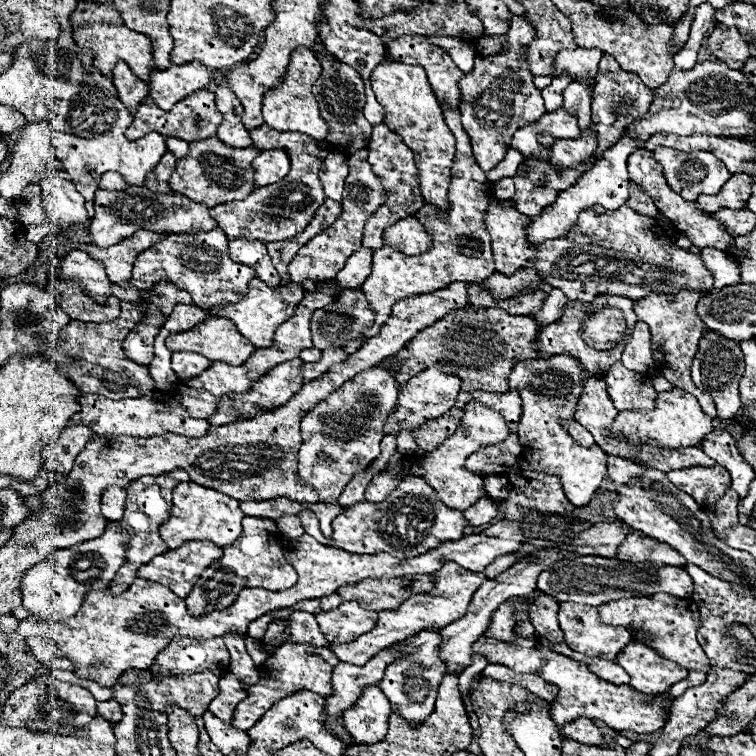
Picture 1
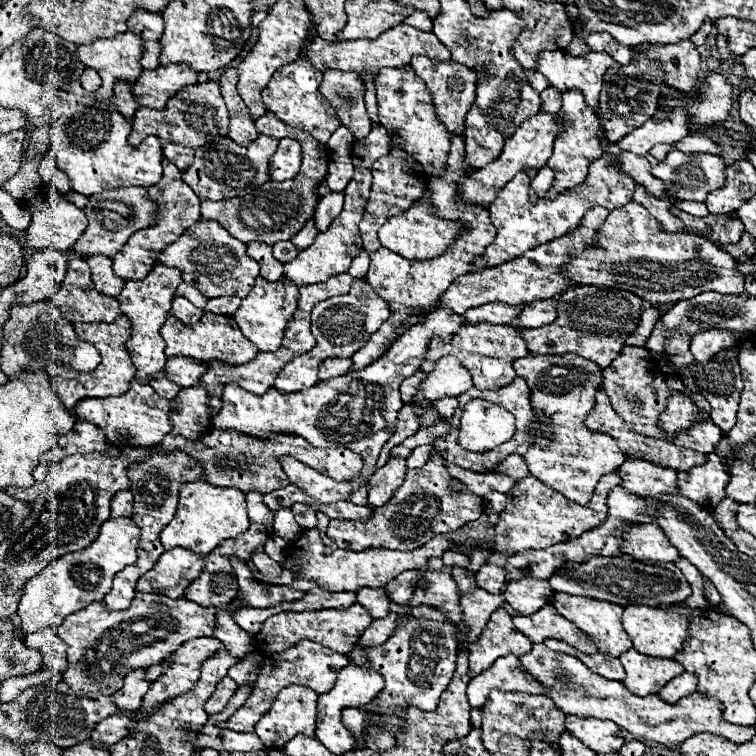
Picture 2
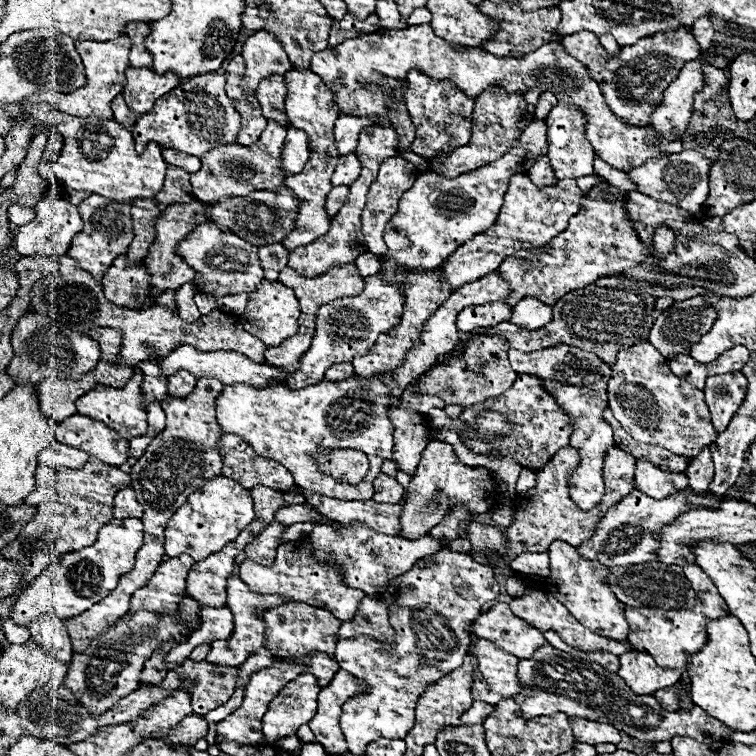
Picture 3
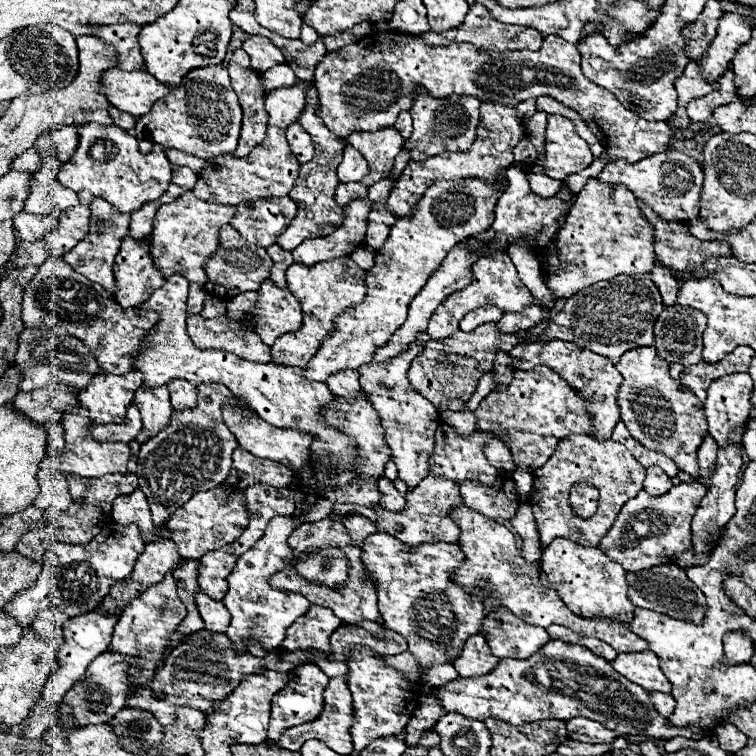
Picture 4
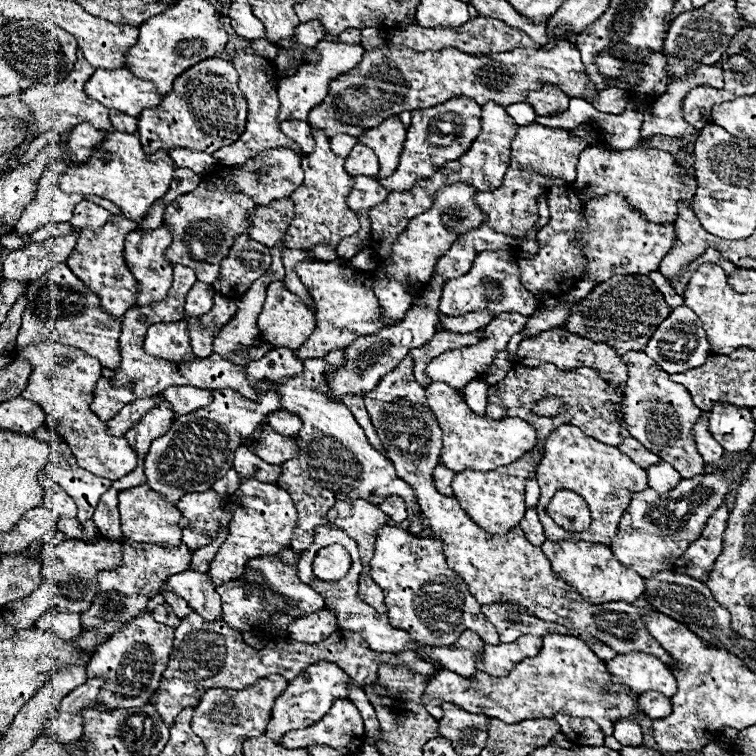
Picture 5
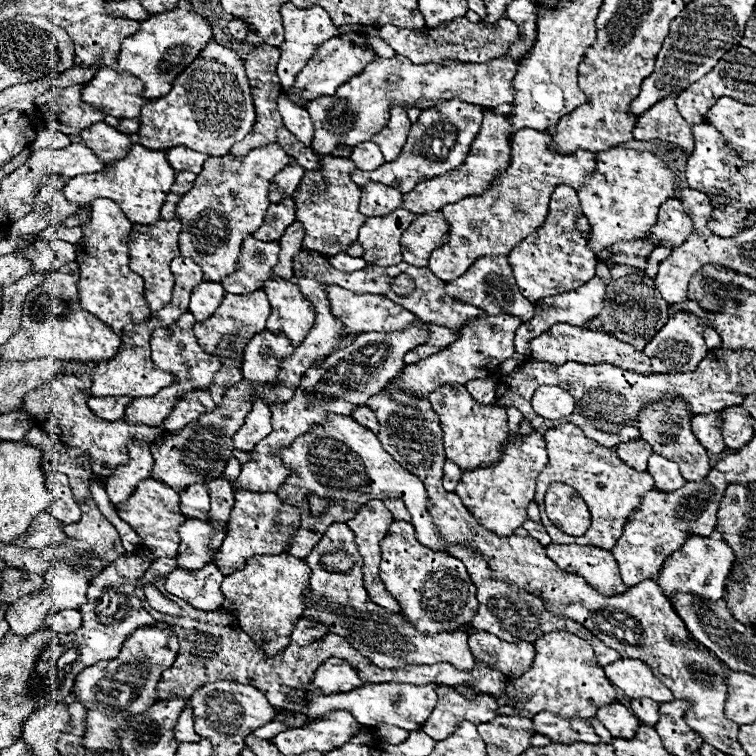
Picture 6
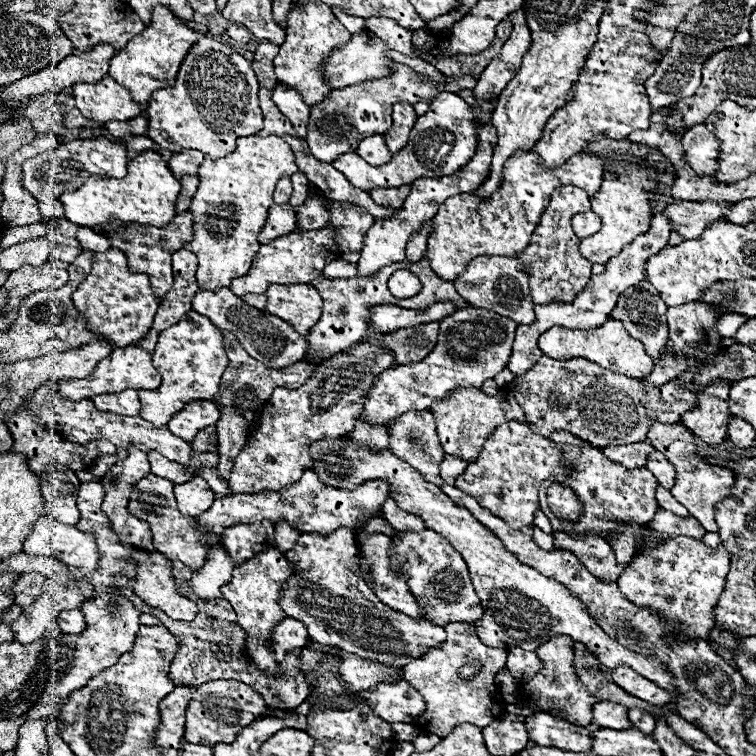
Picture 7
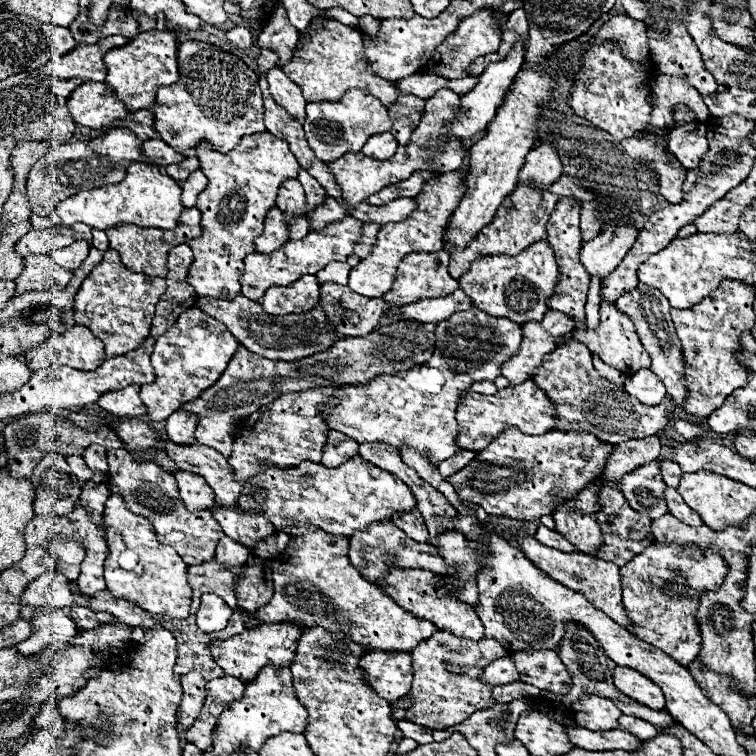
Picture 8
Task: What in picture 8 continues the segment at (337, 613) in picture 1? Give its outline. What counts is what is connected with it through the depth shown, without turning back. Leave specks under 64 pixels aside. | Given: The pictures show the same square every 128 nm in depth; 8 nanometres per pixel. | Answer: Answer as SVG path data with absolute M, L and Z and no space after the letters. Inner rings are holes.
M258 624L254 628L246 628L242 634L232 636L228 640L214 640L210 644L210 652L214 662L224 668L226 676L236 676L242 682L250 682L258 676L258 672L264 666L280 666L280 668L288 668L294 660L294 652L296 652L296 642L300 638L302 630L298 626L290 626L290 624Z

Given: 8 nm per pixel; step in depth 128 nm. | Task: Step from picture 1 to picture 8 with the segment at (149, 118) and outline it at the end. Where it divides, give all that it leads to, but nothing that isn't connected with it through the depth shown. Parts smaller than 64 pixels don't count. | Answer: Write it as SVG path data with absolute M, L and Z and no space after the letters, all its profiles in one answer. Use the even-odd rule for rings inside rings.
M182 42L178 46L178 66L180 66L180 80L172 86L162 86L156 92L156 102L152 106L154 112L154 130L160 138L170 144L178 152L186 152L196 148L198 142L206 140L218 152L230 152L230 148L238 146L242 136L264 132L264 106L262 106L262 92L258 86L258 76L234 54L206 44L206 42Z

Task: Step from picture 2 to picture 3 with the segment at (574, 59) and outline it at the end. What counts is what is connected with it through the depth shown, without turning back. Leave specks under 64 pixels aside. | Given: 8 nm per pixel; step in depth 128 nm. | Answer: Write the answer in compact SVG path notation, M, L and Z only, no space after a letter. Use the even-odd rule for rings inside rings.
M420 24L408 26L404 30L378 30L354 40L346 40L334 48L316 52L310 70L318 74L322 82L332 90L340 114L348 116L372 116L388 120L390 108L386 106L386 102L396 100L392 96L394 88L402 84L410 70L422 70L432 80L452 80L470 98L478 98L484 90L500 84L508 94L524 94L530 88L538 88L540 92L554 92L560 102L582 108L586 120L586 136L592 142L596 154L610 166L624 172L642 166L646 160L658 158L664 152L684 150L680 140L666 142L664 138L658 138L654 128L630 126L622 118L618 118L604 102L596 80L590 78L588 70L582 68L578 60L566 54L560 42L544 44L536 52L522 58L494 56L482 48L456 50L446 40L438 38L428 24Z

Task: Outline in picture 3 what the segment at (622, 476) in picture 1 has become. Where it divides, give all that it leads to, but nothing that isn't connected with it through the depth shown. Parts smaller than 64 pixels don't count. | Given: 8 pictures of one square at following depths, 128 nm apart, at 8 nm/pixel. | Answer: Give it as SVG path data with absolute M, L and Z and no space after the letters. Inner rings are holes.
M638 460L634 486L636 486L636 490L646 492L648 496L662 498L662 496L670 496L670 492L686 490L688 488L688 478L682 472L670 474L670 472L660 470L652 462Z

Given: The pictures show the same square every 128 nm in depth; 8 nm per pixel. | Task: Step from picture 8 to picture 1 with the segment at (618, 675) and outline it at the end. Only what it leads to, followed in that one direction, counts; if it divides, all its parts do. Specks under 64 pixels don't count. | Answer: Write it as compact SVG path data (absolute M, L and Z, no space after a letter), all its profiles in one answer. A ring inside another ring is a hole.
M630 642L618 656L616 662L630 674L630 688L646 694L662 694L674 682L680 682L688 676L688 670L658 656L646 644Z

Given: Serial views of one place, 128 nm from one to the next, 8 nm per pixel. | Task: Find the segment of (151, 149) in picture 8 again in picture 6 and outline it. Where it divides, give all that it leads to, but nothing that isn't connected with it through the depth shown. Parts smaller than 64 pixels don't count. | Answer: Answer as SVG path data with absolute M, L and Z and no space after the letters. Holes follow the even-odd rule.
M104 122L92 124L90 128L82 130L80 136L82 136L84 144L90 146L102 162L122 160L122 158L126 158L126 154L134 146L134 140L130 136L114 130L112 126L104 124Z

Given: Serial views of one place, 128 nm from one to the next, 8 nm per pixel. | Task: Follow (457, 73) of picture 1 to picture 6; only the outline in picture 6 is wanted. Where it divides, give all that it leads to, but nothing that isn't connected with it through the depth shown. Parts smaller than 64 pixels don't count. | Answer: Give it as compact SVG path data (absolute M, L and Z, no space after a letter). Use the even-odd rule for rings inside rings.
M446 100L428 108L420 114L418 122L412 124L408 140L394 162L384 162L373 171L354 170L350 178L362 186L366 182L382 182L386 186L398 188L400 192L410 192L418 182L430 180L434 176L446 174L452 168L460 168L470 152L470 146L482 124L482 108L462 100Z

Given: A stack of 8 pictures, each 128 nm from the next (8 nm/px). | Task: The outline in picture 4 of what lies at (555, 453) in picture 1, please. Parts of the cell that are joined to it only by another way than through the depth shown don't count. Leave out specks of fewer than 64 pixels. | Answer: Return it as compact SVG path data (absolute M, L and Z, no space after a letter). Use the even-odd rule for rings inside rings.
M566 340L518 344L508 354L514 360L514 368L534 368L538 364L546 364L548 368L554 368L564 380L568 380L588 400L588 412L590 412L592 424L596 428L596 438L598 440L610 438L614 424L620 422L616 392L622 384L622 374L614 368L614 364L606 356L594 354L588 348L580 348L574 342L566 342ZM576 484L570 490L570 502L574 504L574 514L578 518L590 518L598 506L598 490L590 484Z

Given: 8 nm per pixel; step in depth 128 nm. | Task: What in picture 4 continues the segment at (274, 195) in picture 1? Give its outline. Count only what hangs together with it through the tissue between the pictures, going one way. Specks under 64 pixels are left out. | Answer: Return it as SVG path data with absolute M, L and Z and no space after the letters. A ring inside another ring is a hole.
M278 64L262 74L262 82L264 82L266 92L270 92L270 90L276 90L282 86L292 86L298 82L298 78L294 76L294 72L288 64ZM250 200L236 206L238 212L230 222L248 242L268 248L286 230L296 216L296 204L286 200Z

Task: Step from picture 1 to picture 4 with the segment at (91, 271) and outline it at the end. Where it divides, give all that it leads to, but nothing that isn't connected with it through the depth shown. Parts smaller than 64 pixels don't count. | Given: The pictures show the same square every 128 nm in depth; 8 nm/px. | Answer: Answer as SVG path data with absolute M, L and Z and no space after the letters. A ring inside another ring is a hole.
M126 236L114 264L118 290L114 300L122 308L138 308L154 290L162 288L166 278L158 272L150 256L150 240L134 240Z

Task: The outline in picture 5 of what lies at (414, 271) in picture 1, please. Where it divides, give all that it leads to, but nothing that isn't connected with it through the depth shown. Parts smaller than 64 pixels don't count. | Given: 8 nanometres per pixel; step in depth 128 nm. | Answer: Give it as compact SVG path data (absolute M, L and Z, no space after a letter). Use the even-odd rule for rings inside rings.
M406 356L394 372L388 372L380 380L378 388L368 392L364 400L378 438L384 444L384 450L390 456L392 464L396 466L398 476L414 488L420 510L428 518L434 538L444 542L448 566L460 574L460 578L468 584L472 596L480 604L514 602L528 608L530 614L540 616L546 622L558 622L562 626L568 624L574 630L586 630L604 644L610 644L610 648L614 648L618 654L646 652L650 656L658 656L658 660L662 660L668 668L674 664L674 658L650 636L650 632L646 632L642 616L646 616L646 612L656 612L648 602L648 596L640 596L632 604L592 604L578 592L574 592L574 588L570 588L564 580L558 580L542 548L530 544L524 536L518 536L514 532L508 532L504 536L484 532L460 508L456 498L446 498L436 490L432 472L440 464L442 430L436 422L436 416L428 408L424 388L414 380L410 356Z

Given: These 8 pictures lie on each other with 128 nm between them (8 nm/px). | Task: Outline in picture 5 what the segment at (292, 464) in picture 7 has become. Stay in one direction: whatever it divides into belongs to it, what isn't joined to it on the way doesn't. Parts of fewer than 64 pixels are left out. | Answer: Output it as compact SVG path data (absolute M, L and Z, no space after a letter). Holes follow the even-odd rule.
M434 274L430 278L430 288L426 288L422 298L406 312L406 316L398 324L390 328L382 328L370 336L358 336L358 340L348 344L344 350L346 364L324 376L328 396L332 396L332 400L342 402L342 398L348 394L364 396L366 392L372 392L378 386L378 380L382 380L386 372L392 372L412 348L420 348L422 344L426 344L426 340L432 340L432 336L436 334L436 324L438 324L436 312L438 312L440 294L442 294L444 284L446 284L446 278ZM278 410L266 416L266 422L276 430L282 432L282 436L296 436L298 430L302 428L302 420L286 410Z

